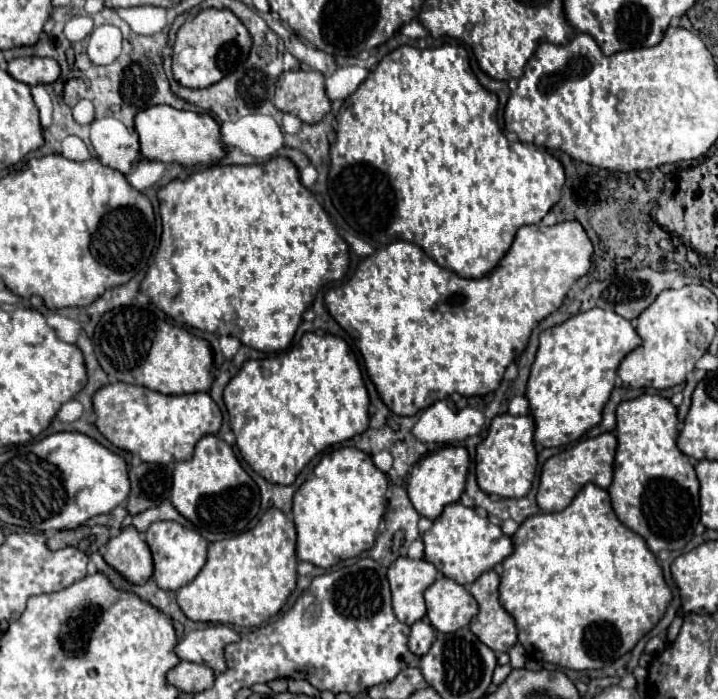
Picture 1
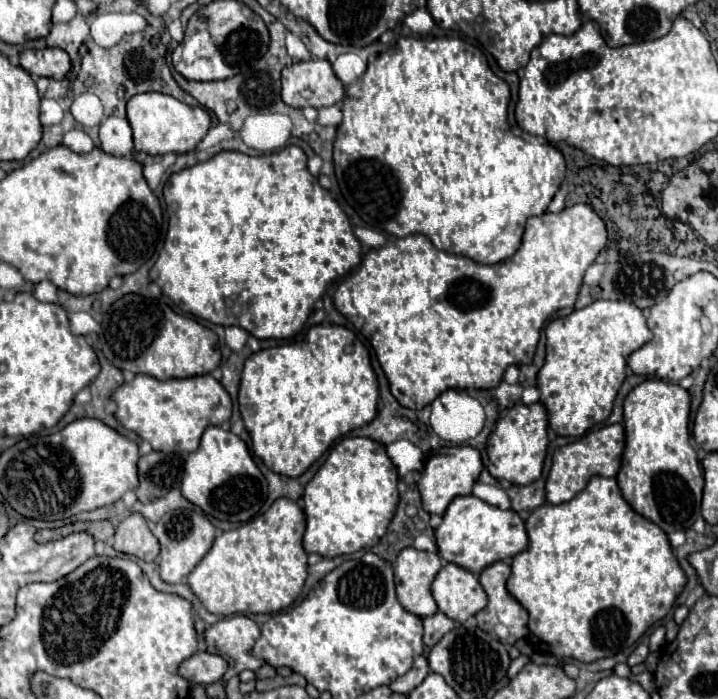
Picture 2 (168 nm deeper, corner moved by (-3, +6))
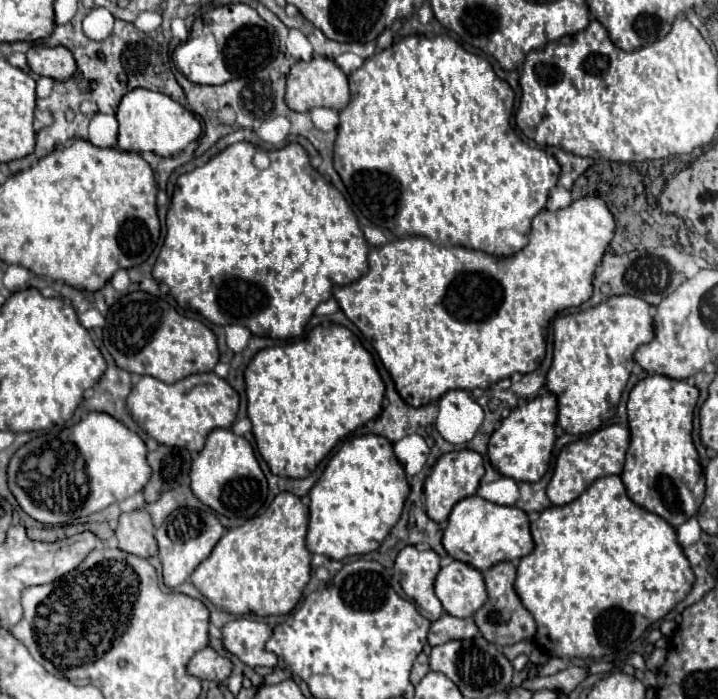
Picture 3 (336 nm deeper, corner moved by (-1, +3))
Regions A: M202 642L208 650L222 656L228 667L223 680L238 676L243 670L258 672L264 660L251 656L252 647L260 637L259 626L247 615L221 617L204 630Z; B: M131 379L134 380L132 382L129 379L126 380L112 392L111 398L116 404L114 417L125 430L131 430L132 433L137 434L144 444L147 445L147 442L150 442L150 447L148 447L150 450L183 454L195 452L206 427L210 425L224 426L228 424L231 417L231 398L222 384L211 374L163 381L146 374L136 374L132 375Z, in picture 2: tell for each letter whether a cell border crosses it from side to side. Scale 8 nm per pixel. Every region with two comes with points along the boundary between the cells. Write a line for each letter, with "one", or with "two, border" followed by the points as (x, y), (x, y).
A: one
B: one

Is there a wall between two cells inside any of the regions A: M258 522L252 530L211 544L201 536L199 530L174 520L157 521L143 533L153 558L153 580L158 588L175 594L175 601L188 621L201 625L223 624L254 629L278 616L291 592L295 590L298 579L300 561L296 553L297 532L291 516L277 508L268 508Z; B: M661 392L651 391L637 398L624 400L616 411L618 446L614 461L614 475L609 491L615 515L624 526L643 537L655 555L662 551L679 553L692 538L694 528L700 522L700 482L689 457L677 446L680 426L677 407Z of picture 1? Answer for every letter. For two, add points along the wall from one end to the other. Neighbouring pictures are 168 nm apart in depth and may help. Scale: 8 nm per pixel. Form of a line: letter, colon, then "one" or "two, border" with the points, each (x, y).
A: two, border (210, 544), (207, 547), (206, 560), (200, 570), (174, 593)
B: one

